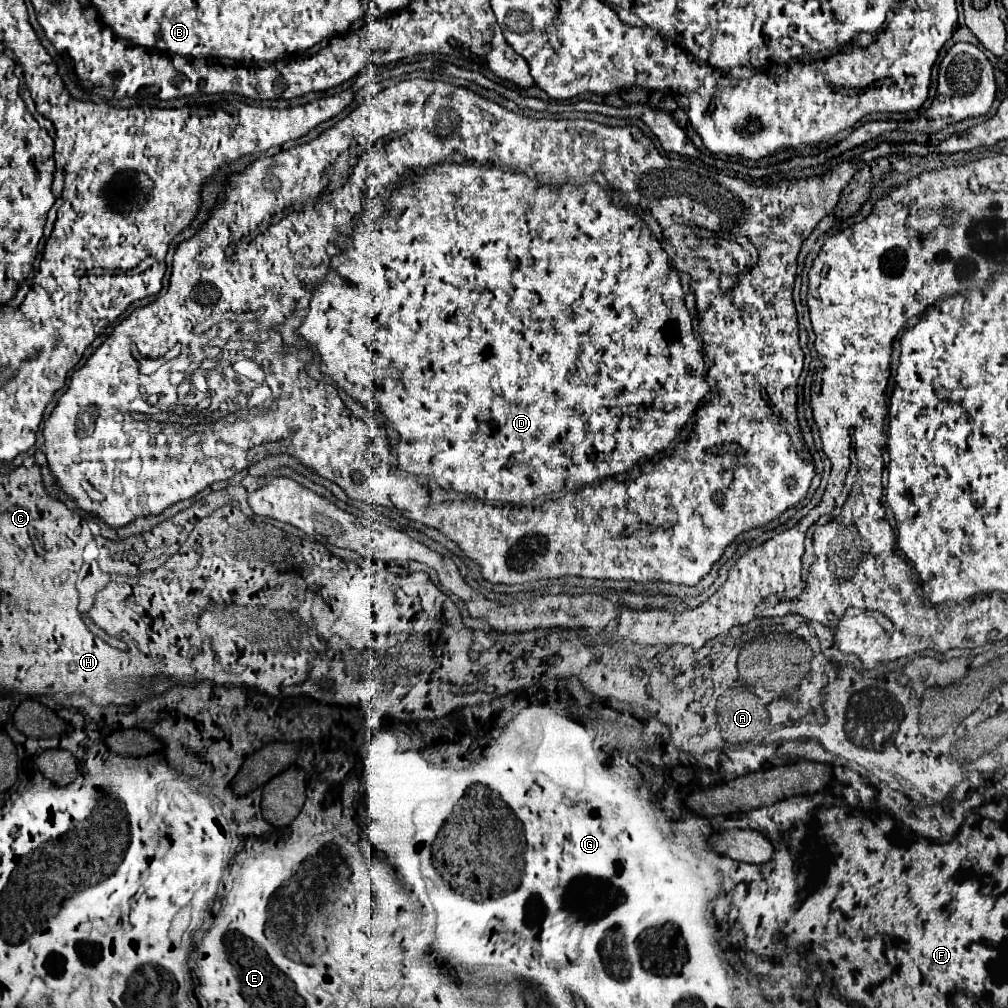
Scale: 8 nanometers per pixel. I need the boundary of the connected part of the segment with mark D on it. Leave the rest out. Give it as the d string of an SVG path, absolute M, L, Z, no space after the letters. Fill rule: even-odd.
M414 79L414 81L399 80L398 82L393 82L391 84L369 82L366 85L380 86L363 87L360 92L367 94L367 98L363 101L364 103L360 102L358 106L361 103L362 105L360 105L358 109L354 109L354 111L352 111L346 119L342 119L338 125L330 127L328 131L324 131L320 137L316 137L316 139L314 139L314 141L310 141L310 143L304 143L304 145L292 147L292 149L282 151L282 153L278 153L278 155L274 155L274 157L262 157L262 159L256 159L252 165L248 165L248 167L246 167L246 171L242 171L242 173L236 173L236 175L234 175L234 179L232 179L232 187L230 187L230 189L226 189L226 197L224 197L222 205L220 205L220 209L216 209L216 211L212 213L212 217L210 217L210 219L208 219L208 223L200 229L200 233L198 233L198 235L194 235L192 239L188 239L188 241L184 241L184 243L180 243L180 245L178 245L178 249L176 249L176 253L174 253L174 259L172 259L172 277L170 277L168 293L166 293L164 297L158 297L154 303L150 303L150 305L146 305L146 307L142 307L142 309L136 309L136 311L128 317L128 321L122 321L122 323L114 329L114 333L112 333L112 335L108 335L108 339L106 339L106 341L104 341L104 343L102 343L102 345L100 345L100 347L98 347L98 349L88 357L88 361L86 361L80 369L76 369L76 371L72 373L72 379L70 379L68 391L60 397L60 401L58 401L56 409L54 409L54 411L52 411L52 415L46 419L46 425L44 425L46 457L48 457L48 463L50 463L52 473L54 473L54 475L56 475L56 479L58 479L58 485L60 485L68 495L72 495L72 497L76 499L76 505L78 505L78 507L82 507L82 509L86 509L86 511L90 511L90 513L96 513L96 515L98 515L98 517L102 517L110 527L122 527L122 525L128 525L130 521L134 521L134 519L136 519L136 517L140 517L140 515L158 515L158 513L162 513L166 507L170 507L172 503L182 501L182 499L190 499L192 495L200 493L204 487L208 487L208 485L212 485L212 483L216 483L216 481L230 479L234 473L238 473L238 471L242 471L244 467L248 467L248 453L250 453L254 447L258 447L258 445L262 445L262 443L266 443L266 441L288 439L288 441L292 443L292 455L294 455L296 459L300 459L304 465L312 467L312 469L314 469L316 473L320 473L322 477L326 477L326 479L330 479L330 481L334 481L334 483L338 483L338 485L340 485L340 483L344 483L344 491L346 491L346 495L348 495L350 499L364 501L364 503L386 505L386 507L390 507L390 509L396 509L396 511L400 511L400 513L406 513L406 517L410 517L410 519L422 521L424 525L430 525L430 527L434 527L434 529L442 531L448 539L456 541L456 543L460 545L460 549L462 549L470 559L474 559L474 561L482 567L482 577L484 577L486 581L490 581L490 583L506 583L506 585L514 585L514 583L528 583L528 581L534 581L534 579L560 577L560 575L567 574L578 575L578 577L596 577L596 579L670 581L670 583L696 585L696 583L698 583L698 581L700 581L700 579L710 571L712 563L716 563L716 561L720 559L720 555L722 555L724 547L726 547L728 543L732 543L732 541L734 541L734 537L736 537L738 533L742 533L742 531L746 531L746 529L752 529L752 527L758 527L758 525L764 525L764 523L772 521L774 517L782 515L788 507L792 507L792 505L796 505L798 501L802 501L802 499L804 499L804 495L806 495L806 491L808 491L808 487L810 487L810 481L812 481L812 477L814 477L814 463L812 463L812 455L810 455L810 451L808 451L808 449L806 449L806 445L804 445L802 431L800 431L800 427L798 427L798 419L796 419L796 383L798 383L800 371L802 371L802 367L804 367L804 353L802 353L802 349L800 349L800 345L798 345L798 321L796 321L796 309L794 309L794 301L792 301L792 285L794 285L794 277L796 277L796 257L798 257L798 251L800 251L802 243L804 243L804 241L806 241L806 237L812 233L812 229L814 229L814 227L816 227L824 217L832 215L832 211L834 211L834 207L836 207L836 203L838 203L838 199L840 199L840 195L842 195L842 189L844 189L844 187L852 181L852 177L856 175L856 167L858 167L856 163L858 163L858 161L862 161L862 159L864 159L866 163L870 163L870 161L874 161L874 159L878 159L878 157L886 157L886 155L890 155L892 151L896 151L898 147L890 147L888 143L880 143L880 145L876 145L874 149L870 149L870 151L862 153L860 157L856 157L856 159L854 159L854 163L842 163L842 165L838 165L834 171L830 171L830 173L826 173L826 175L810 177L810 179L800 179L800 181L784 181L784 183L780 183L780 185L776 185L776 187L754 187L754 185L748 185L748 183L742 181L742 179L736 176L732 178L728 175L718 175L718 173L716 173L716 175L712 175L712 173L708 173L704 167L698 167L698 165L694 165L694 163L686 163L686 161L680 161L680 159L662 157L662 155L658 153L658 149L656 149L653 143L651 143L651 139L646 137L642 131L634 125L604 127L604 125L598 125L598 123L592 123L592 121L550 121L550 119L540 119L540 121L536 121L536 119L526 119L526 117L514 115L512 111L508 111L508 109L504 109L504 107L496 105L494 101L484 99L484 97L480 97L480 95L476 95L476 93L472 93L472 91L468 91L468 89L464 89L464 87L456 87L456 85L450 85L450 83L442 83L442 81L426 81L426 79ZM344 153L350 153L350 157L352 157L352 159L356 159L356 163L352 163L350 173L346 173L346 175L344 175ZM374 153L376 153L376 173L372 173L372 175L378 175L378 179L382 181L382 185L384 185L384 187L396 188L393 191L387 189L384 193L379 194L382 199L386 198L387 210L383 215L376 217L376 219L369 219L368 200L371 197L371 193L369 193L368 189L368 175L370 175L370 173L366 171L368 167L364 167L364 163L372 163ZM452 153L460 153L462 157L470 157L474 162L464 159L463 162L456 163L452 159L452 156L450 156ZM596 173L602 173L602 175L608 179L610 187L612 187L614 191L620 191L620 193L622 193L622 201L624 201L624 205L626 205L630 211L628 211L628 209L624 209L622 205L612 203L612 201L610 201L610 195L608 195L606 191L602 191L602 189L600 189L600 185L596 185L596 183L588 183L588 185L580 185L580 187L564 185L564 183L574 181L574 179L578 179L578 177L590 177L590 175L596 175ZM366 203L367 207L365 212L358 217L358 211L356 211L356 209L364 209L364 205L366 205ZM646 211L650 211L650 213L652 213L652 217L654 217L662 227L663 240L676 248L676 254L674 257L680 257L680 247L682 246L688 246L691 249L699 249L699 246L702 244L714 243L717 248L717 258L721 268L719 268L719 279L716 278L717 276L714 273L712 275L714 278L708 283L709 285L716 285L716 283L719 285L720 277L723 274L736 276L741 273L741 270L738 270L738 268L725 268L725 252L718 248L716 238L711 237L706 240L700 239L696 234L696 227L700 227L700 229L708 229L708 231L712 231L712 233L714 233L714 231L718 231L718 229L728 227L728 231L732 231L732 235L748 235L748 239L752 239L752 245L758 249L758 263L756 263L756 265L754 265L751 271L748 271L746 275L742 275L740 283L736 283L736 287L734 287L732 291L726 291L726 293L728 293L726 297L724 297L724 295L718 295L720 291L708 291L708 293L714 293L714 295L696 295L696 319L698 319L698 333L700 333L702 343L704 343L704 355L710 359L710 363L714 361L714 365L710 365L710 369L708 369L708 379L714 379L714 381L716 381L716 397L714 397L714 399L710 399L710 401L706 401L704 405L700 405L700 403L702 403L704 395L710 391L710 387L708 387L708 383L706 383L706 379L704 379L704 357L702 357L702 347L700 347L698 339L696 339L696 337L694 337L694 333L692 333L692 315L690 315L690 311L688 311L688 309L686 309L686 305L684 305L684 291L682 291L682 285L680 285L680 277L678 277L678 273L670 267L670 263L668 263L668 255L664 253L664 249L660 247L660 243L650 235L648 227L644 227L644 225L642 225L642 221L640 221L640 217L636 215L636 213L646 213ZM352 219L356 221L353 232L349 235L342 235L342 233L338 231L338 227L342 227L342 225L346 225L346 223L352 223ZM342 241L344 241L344 251L342 251L340 255L336 255L336 245L338 245L338 247L342 247ZM320 281L322 281L322 283L320 283L320 285L316 285L316 291L312 291L311 295L312 286ZM295 330L302 339L306 339L308 343L312 343L312 345L316 347L316 351L320 353L320 359L322 359L322 361L320 361L320 369L324 371L324 375L326 375L326 379L328 379L328 381L336 383L336 385L338 385L340 389L344 389L348 395L358 397L362 403L368 403L370 407L380 407L380 409L382 409L382 413L388 417L388 423L390 423L392 427L396 427L396 431L398 431L398 435L400 435L400 443L398 443L398 467L400 467L400 469L404 469L404 471L408 471L408 473L412 473L412 475L432 475L440 487L444 487L444 489L454 489L454 491L462 491L462 493L474 495L474 497L478 497L478 499L474 499L474 501L472 501L472 499L462 499L462 501L454 501L454 503L432 503L432 499L430 499L430 489L428 489L426 485L412 483L412 475L408 475L408 477L406 477L406 473L404 473L404 471L400 471L400 469L396 469L396 467L394 467L394 463L392 463L392 447L390 447L390 439L388 439L388 433L386 433L386 427L384 427L382 419L373 419L367 411L362 411L362 406L359 406L359 403L356 402L356 400L347 396L342 391L340 391L340 395L338 395L338 389L336 389L332 383L321 381L323 379L323 375L319 372L318 363L310 363L310 357L312 357L312 355L310 355L310 347L308 347L308 345L297 345ZM226 339L230 339L231 344L233 344L233 342L236 344L237 342L238 345L236 345L236 347L238 347L238 349L250 349L250 347L254 347L254 351L256 351L258 359L266 359L266 361L268 361L268 367L264 367L264 371L266 371L266 379L264 379L264 383L266 383L266 385L260 385L253 389L252 396L249 397L248 409L238 409L238 411L234 411L234 413L228 413L228 415L224 415L222 419L218 419L218 421L214 421L214 423L196 423L196 425L180 427L176 433L170 433L170 435L166 435L166 433L156 433L156 435L152 435L152 433L148 433L148 431L130 431L130 433L122 431L121 415L123 415L123 412L128 412L130 402L140 396L140 387L144 386L147 388L150 387L149 385L151 385L151 387L152 385L156 385L156 396L159 397L160 394L162 394L162 397L159 397L159 402L164 403L165 401L168 401L170 404L171 401L171 405L174 404L177 401L177 388L173 387L170 383L170 369L188 368L193 360L196 360L197 358L197 348L203 347L213 348L213 358L204 360L201 363L201 368L212 368L222 357L222 354L216 354L216 348L222 349L225 347ZM178 342L181 345L181 354L178 357L166 361L155 374L143 375L140 373L138 363L136 363L136 359L134 359L134 355L132 355L134 351L138 351L138 353L142 353L142 355L148 355L148 357L158 357L158 355L166 353L170 347L174 347ZM344 355L348 355L348 375L344 375ZM694 411L696 411L696 425L688 431L688 437L686 437L686 439L682 439L682 441L678 443L676 451L673 451L670 455L668 455L668 453L664 453L658 461L654 461L654 459L652 459L652 463L644 463L644 461L648 461L654 453L660 453L660 451L668 449L668 445L676 439L676 433L678 433L686 423L690 423L690 421L692 421ZM374 445L376 445L376 457L378 457L378 461L380 461L376 469L374 469L374 467L370 467L370 463L368 463L368 461L370 461L371 457L366 454L370 453L370 451L374 449ZM634 463L644 463L644 465L640 467L640 477L636 477L634 481L618 483L618 481L614 481L614 479L606 479L606 481L604 481L604 483L600 483L600 485L590 485L590 483L600 481L600 479L604 479L604 477L614 477L614 475L618 475L618 473L624 473L624 471L628 471ZM84 481L88 481L90 485L94 485L94 489L102 495L102 499L100 499L100 501L92 499L92 497L86 493L86 489L84 489L84 485L82 485ZM582 485L590 485L590 487L588 487L588 489L574 491L574 493L566 493L562 499L546 499L540 507L528 509L534 497L542 497L542 495L558 493L558 491L560 491L560 489L564 489L564 487L566 487L566 489L572 489L572 487L582 487ZM642 523L646 523L646 527L658 527L658 529L638 529Z

